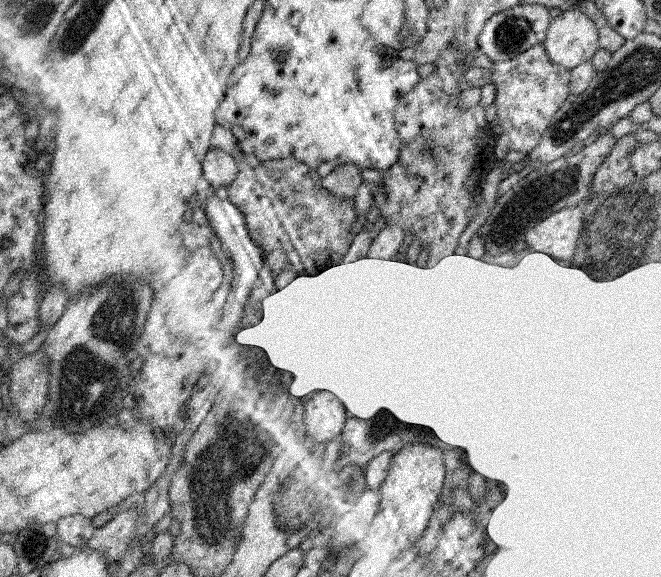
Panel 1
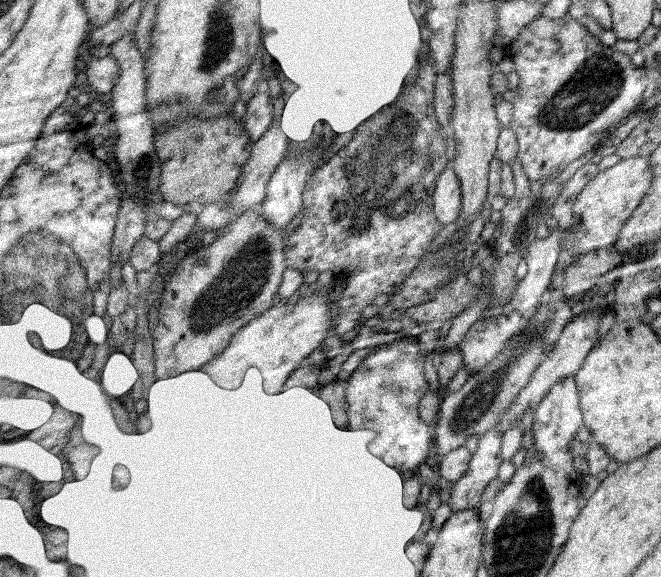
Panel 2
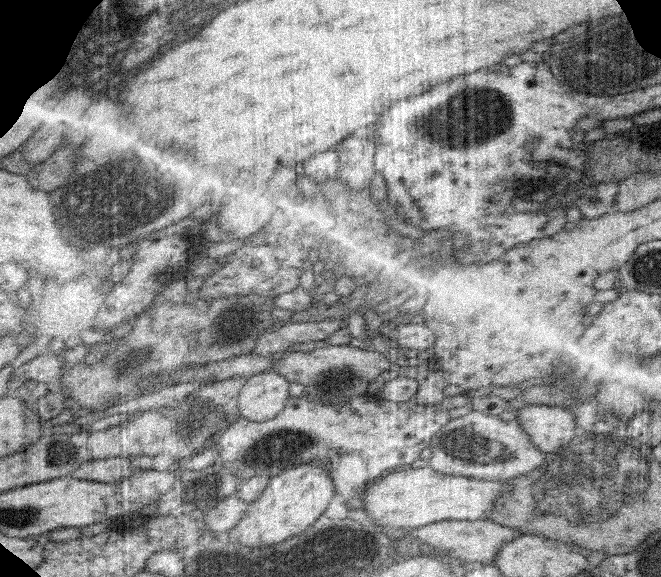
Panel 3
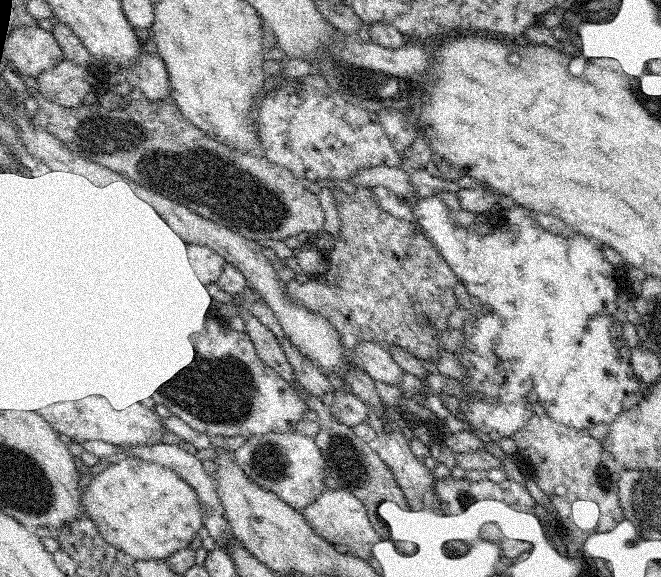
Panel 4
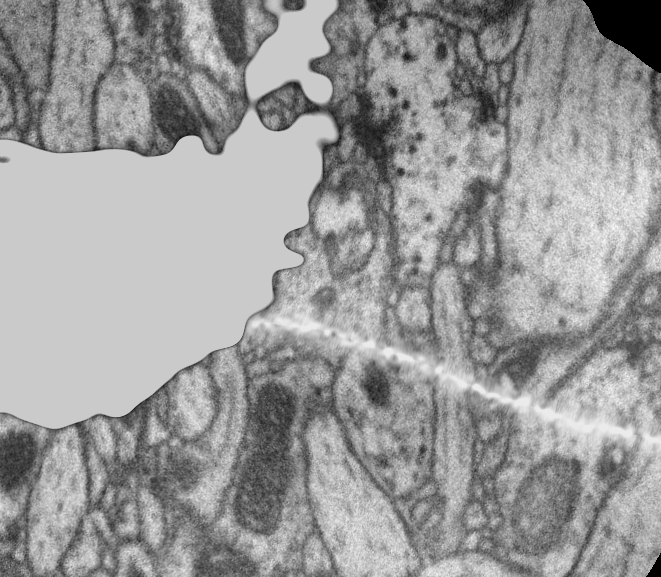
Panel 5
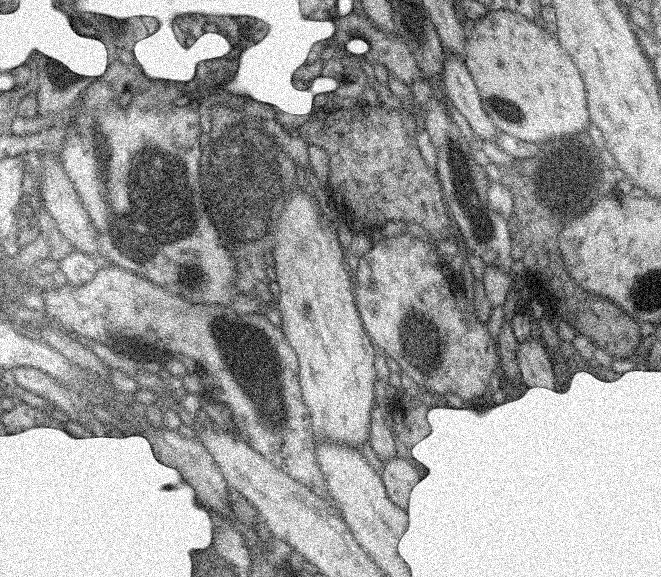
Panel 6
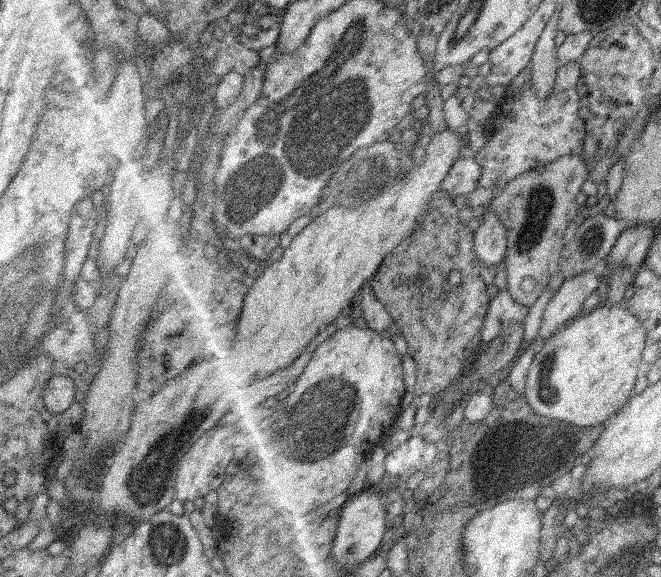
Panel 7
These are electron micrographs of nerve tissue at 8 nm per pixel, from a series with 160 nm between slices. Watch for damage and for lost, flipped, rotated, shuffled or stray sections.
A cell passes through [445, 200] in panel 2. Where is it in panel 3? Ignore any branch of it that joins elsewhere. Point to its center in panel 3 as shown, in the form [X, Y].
[418, 338]

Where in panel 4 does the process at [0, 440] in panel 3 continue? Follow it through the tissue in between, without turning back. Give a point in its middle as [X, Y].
[30, 51]

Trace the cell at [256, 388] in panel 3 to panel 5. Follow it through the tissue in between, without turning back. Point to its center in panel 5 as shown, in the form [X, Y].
[191, 392]

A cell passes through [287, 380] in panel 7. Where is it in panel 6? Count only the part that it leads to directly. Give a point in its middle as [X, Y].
[381, 438]

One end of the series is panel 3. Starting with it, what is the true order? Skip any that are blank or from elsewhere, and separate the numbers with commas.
3, 1, 4, 5, 2, 6, 7

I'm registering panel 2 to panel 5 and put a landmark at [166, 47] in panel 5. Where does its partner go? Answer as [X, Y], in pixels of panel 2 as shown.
[605, 136]

